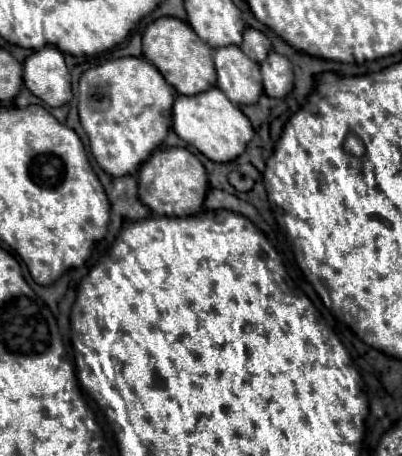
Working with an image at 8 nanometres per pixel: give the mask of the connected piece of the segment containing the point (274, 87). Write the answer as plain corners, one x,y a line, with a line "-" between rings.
270,52
268,58
260,64
264,78
264,92
272,98
284,98
292,90
292,64
286,56
278,52

